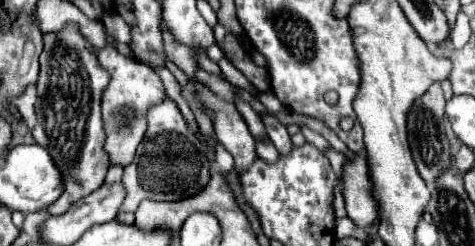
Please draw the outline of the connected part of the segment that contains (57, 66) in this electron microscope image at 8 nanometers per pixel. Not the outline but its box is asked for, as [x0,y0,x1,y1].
[31,23,109,215]

